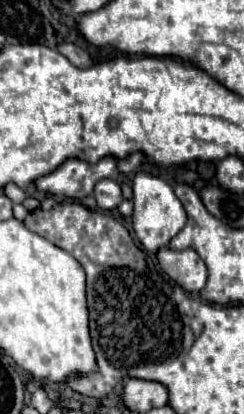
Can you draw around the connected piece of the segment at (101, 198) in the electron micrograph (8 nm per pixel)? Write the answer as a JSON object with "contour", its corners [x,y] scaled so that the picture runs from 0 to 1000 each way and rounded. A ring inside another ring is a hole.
{"contour":[[[406,435],[389,444],[389,483],[414,507],[463,507],[496,493],[496,454],[463,435]]]}

